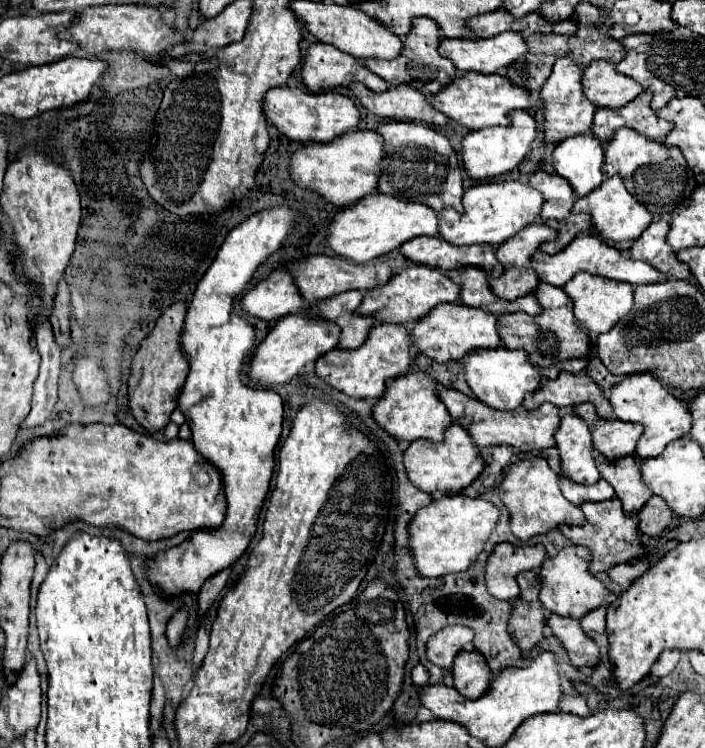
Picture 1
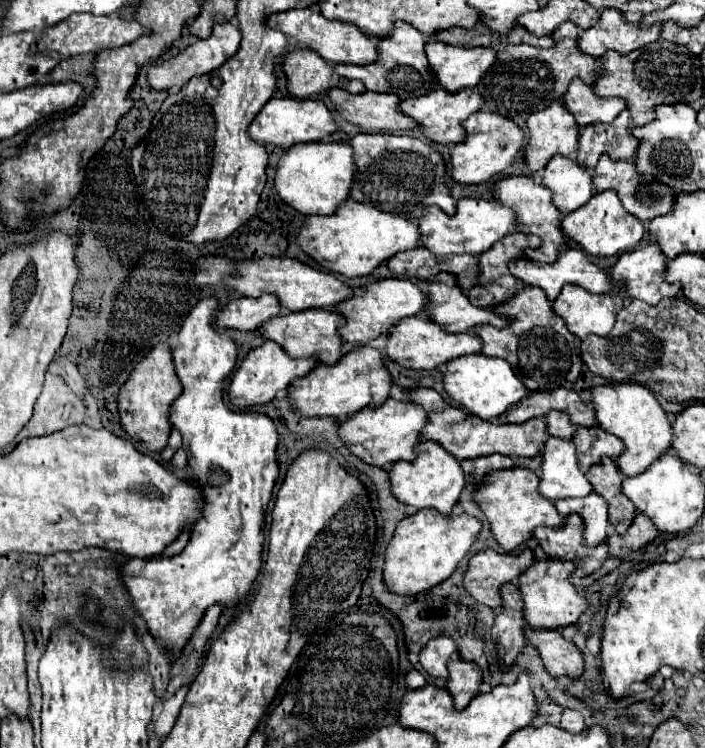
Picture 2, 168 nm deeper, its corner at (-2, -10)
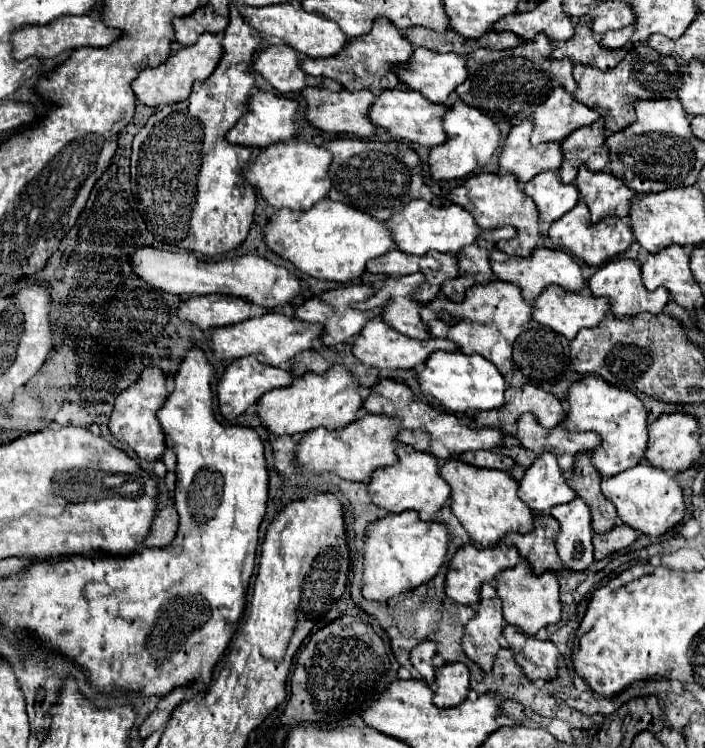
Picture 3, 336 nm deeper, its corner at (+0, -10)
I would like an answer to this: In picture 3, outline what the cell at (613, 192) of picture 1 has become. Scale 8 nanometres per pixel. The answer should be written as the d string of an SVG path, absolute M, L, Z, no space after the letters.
M579 201L567 215L557 219L549 227L549 239L551 239L555 249L563 249L563 251L575 255L577 259L585 261L587 265L601 267L609 259L615 259L615 257L623 255L625 249L631 245L633 235L631 235L631 229L629 229L627 221L621 219L621 217L605 217L599 223L591 223L587 205L583 201Z

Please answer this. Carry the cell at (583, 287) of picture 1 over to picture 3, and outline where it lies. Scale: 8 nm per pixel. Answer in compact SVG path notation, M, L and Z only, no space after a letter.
M545 287L543 293L535 299L535 305L533 305L533 317L535 317L533 321L541 323L543 327L549 327L551 331L563 335L569 341L577 335L579 329L599 325L599 321L607 313L609 313L609 301L607 299L563 291L561 287Z

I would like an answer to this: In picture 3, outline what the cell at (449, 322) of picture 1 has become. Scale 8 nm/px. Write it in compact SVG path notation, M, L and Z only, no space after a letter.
M371 319L371 323L367 323L363 327L363 331L355 337L353 345L351 345L351 353L365 365L365 367L377 367L377 369L413 369L421 363L427 361L427 357L433 351L455 351L457 345L451 343L449 339L437 339L437 337L429 337L429 339L411 339L405 335L397 335L397 331L391 331L391 327L387 327L381 319Z

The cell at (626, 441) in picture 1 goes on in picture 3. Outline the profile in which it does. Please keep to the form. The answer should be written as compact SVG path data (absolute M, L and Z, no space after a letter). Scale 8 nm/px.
M529 413L519 415L515 427L517 427L515 437L519 439L521 447L525 447L537 455L541 455L545 451L557 455L559 469L563 473L571 471L571 467L575 463L575 455L579 451L591 451L591 449L599 447L599 435L595 435L595 433L575 433L575 431L567 431L563 427L545 429L545 427L539 427L539 423L535 423L535 417Z

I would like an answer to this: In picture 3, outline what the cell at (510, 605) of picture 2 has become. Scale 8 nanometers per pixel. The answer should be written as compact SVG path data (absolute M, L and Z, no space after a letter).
M483 583L479 589L475 617L465 625L463 653L485 673L491 669L493 657L499 651L499 637L505 627L501 617L501 603L495 595L495 587L491 583Z

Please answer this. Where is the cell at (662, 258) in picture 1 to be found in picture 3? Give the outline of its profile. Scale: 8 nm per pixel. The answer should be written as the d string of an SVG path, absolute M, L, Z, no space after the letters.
M611 259L607 265L603 265L595 271L595 275L587 281L587 287L591 289L593 295L603 295L609 299L611 315L617 319L633 317L643 311L647 311L651 315L659 315L669 299L667 289L657 289L653 293L647 293L647 289L641 283L641 267L631 259Z

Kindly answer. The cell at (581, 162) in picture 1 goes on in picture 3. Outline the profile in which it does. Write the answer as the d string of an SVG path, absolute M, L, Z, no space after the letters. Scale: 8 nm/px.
M545 171L533 177L523 193L533 199L539 219L553 223L567 211L571 211L579 201L579 191L575 185L563 185L555 171Z

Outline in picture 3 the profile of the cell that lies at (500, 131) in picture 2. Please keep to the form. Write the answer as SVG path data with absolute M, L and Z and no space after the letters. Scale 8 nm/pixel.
M455 101L447 107L447 113L443 115L443 129L447 133L445 143L433 147L429 151L429 171L435 181L447 181L447 179L459 179L471 175L475 169L485 167L499 147L499 129L497 125L483 113L479 113L475 107L469 107L463 101Z

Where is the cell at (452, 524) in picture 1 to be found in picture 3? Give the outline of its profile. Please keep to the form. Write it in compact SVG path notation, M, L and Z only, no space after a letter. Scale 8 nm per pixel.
M413 511L389 513L365 529L361 595L369 601L387 601L431 579L445 561L449 533L443 523L425 523Z

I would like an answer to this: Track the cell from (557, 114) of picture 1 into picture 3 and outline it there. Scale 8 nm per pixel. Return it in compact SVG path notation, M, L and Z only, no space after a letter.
M523 121L521 125L513 127L499 155L499 167L513 173L519 183L527 183L539 175L539 171L557 171L563 161L559 143L541 143L533 147L529 141L531 131L531 121Z

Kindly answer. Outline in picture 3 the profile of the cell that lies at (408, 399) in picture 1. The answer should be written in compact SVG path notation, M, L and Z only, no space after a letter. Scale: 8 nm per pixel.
M363 415L361 419L349 423L343 429L327 431L323 427L313 429L301 437L301 441L295 447L295 461L299 467L313 475L323 473L335 473L345 481L369 481L371 473L379 467L387 467L395 463L397 455L397 427L395 419L387 419L385 415Z

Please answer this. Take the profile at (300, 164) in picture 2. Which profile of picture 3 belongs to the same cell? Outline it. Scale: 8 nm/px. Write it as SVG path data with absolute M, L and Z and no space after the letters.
M291 139L291 141L273 143L261 149L255 161L251 161L247 165L247 171L243 169L241 175L271 207L307 211L319 199L327 197L327 191L331 189L331 179L327 175L329 163L331 163L331 153L327 149Z

